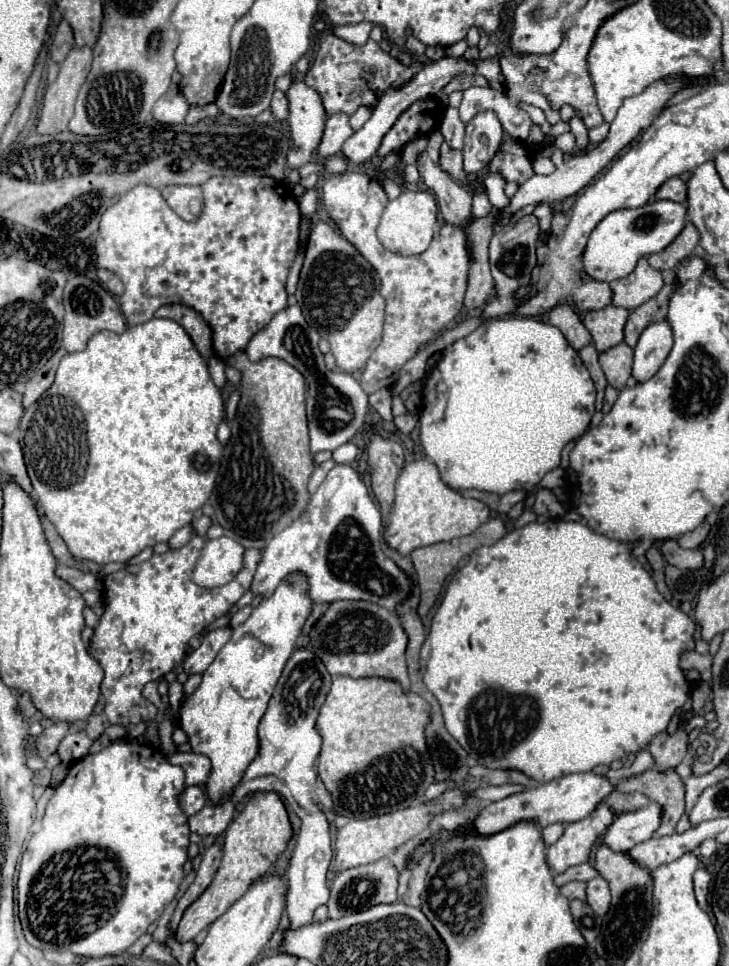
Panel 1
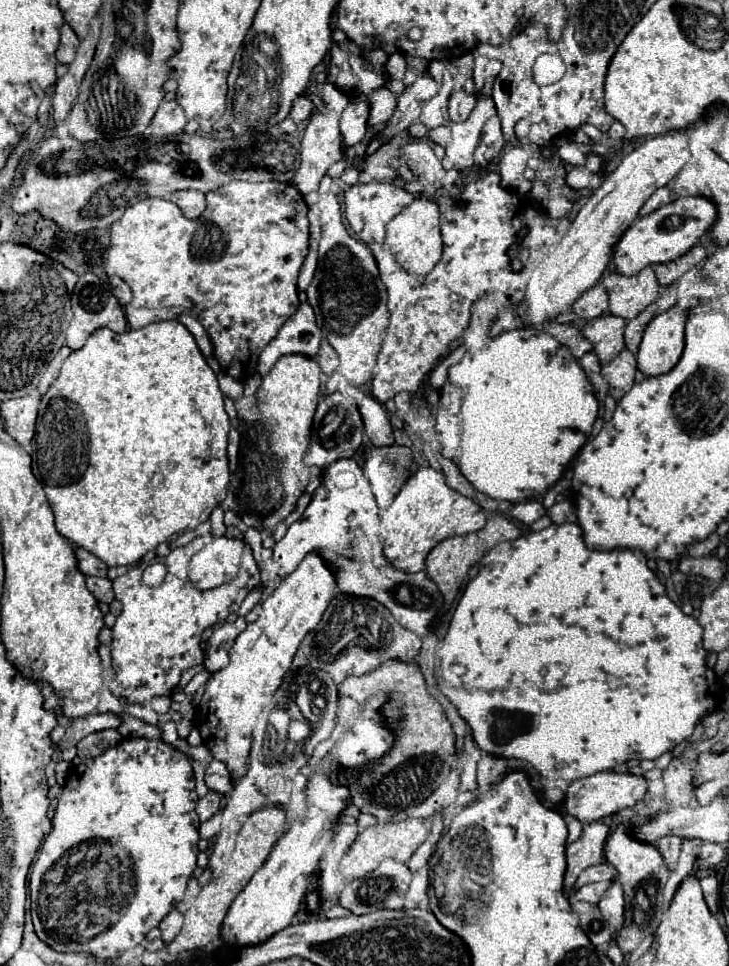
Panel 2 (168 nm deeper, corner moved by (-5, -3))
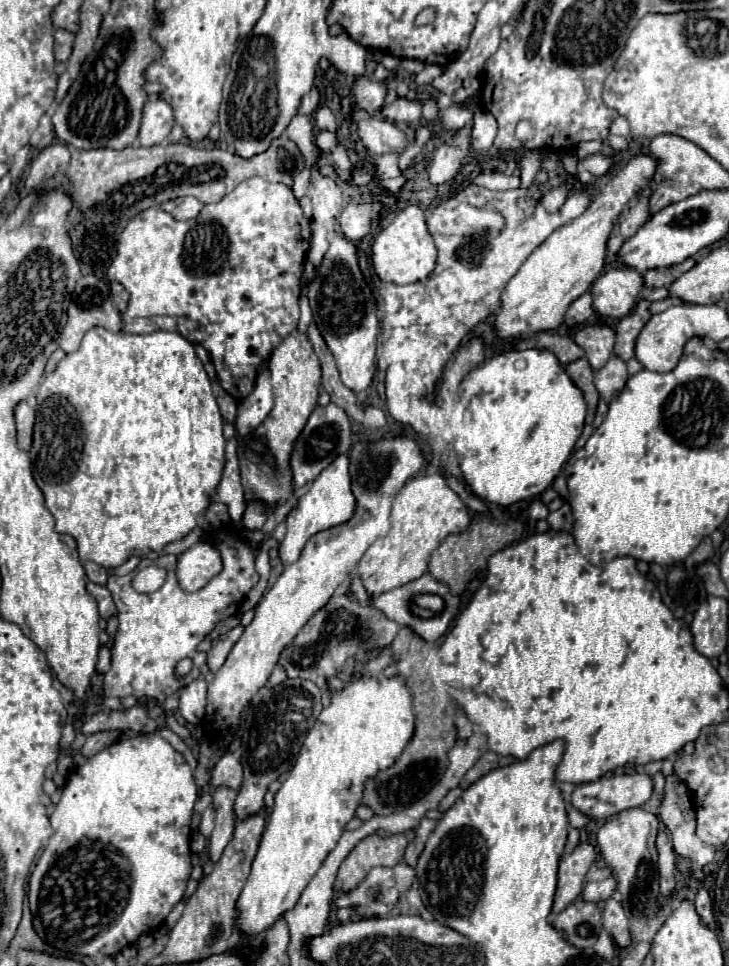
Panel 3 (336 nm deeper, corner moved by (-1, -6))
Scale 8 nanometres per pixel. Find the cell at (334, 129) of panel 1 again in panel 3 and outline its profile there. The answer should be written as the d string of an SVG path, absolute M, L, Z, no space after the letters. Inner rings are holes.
M361 78L353 86L353 96L355 96L357 106L365 106L365 110L369 110L369 114L377 114L377 110L381 110L383 102L385 102L387 84Z

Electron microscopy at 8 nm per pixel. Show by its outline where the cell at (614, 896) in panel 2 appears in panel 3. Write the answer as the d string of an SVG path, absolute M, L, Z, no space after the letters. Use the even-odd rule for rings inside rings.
M609 898L607 904L605 904L605 910L603 910L603 928L613 936L613 942L619 948L625 948L625 946L631 944L627 916L625 916L621 904L615 902L613 898Z

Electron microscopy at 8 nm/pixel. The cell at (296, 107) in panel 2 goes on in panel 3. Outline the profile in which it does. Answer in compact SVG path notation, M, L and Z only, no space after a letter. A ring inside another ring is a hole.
M313 88L313 90L303 98L299 114L313 114L313 112L319 108L319 104L321 104L321 94L319 94L317 88Z

